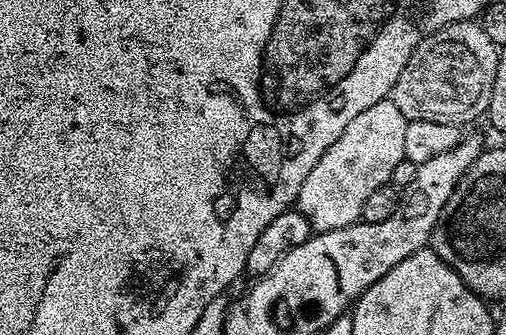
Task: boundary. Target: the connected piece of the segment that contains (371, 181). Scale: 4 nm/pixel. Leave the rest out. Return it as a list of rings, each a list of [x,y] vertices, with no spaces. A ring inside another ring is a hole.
[[[390,97],[383,98],[373,108],[365,108],[353,120],[349,120],[349,128],[313,164],[313,172],[305,176],[305,184],[301,184],[301,190],[297,199],[297,209],[309,220],[312,231],[336,230],[352,226],[361,219],[361,208],[365,208],[365,199],[374,190],[388,185],[393,176],[393,167],[401,164],[405,152],[405,128],[409,119],[397,108],[397,104],[391,102]]]

